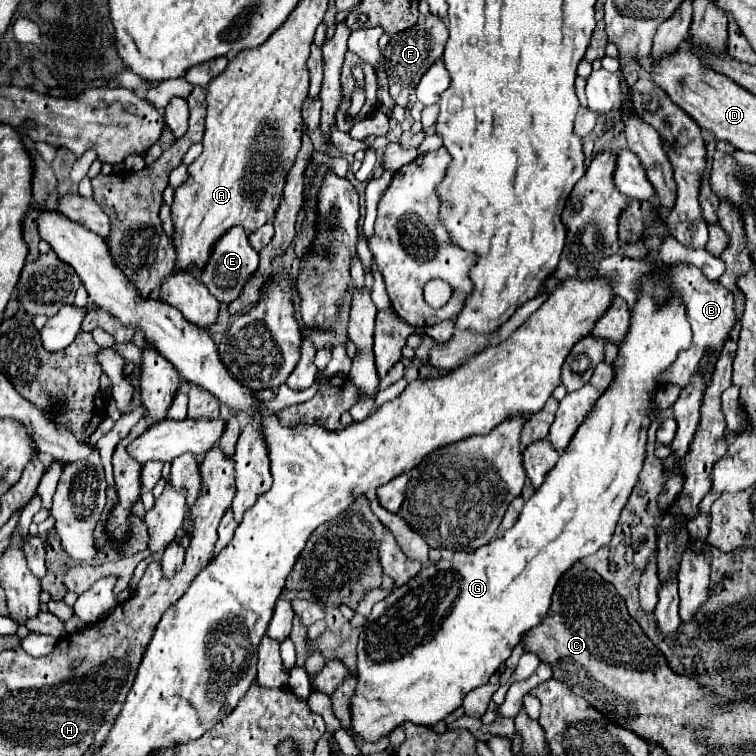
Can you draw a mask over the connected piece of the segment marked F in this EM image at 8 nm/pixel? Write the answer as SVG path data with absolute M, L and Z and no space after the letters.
M420 16L420 20L404 32L398 32L390 38L388 48L384 50L386 56L386 74L388 74L388 82L390 82L390 96L396 104L406 106L408 104L408 96L410 92L416 88L416 84L420 82L422 74L442 56L446 44L446 24L442 18L438 16Z

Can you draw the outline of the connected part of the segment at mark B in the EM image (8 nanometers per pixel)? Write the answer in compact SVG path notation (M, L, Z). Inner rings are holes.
M674 264L674 266L670 266L670 270L668 270L668 282L672 284L672 290L676 290L684 298L684 306L686 306L688 322L692 324L694 338L692 338L690 350L684 352L684 354L680 354L678 360L658 380L662 384L676 384L676 386L684 388L684 386L688 386L690 376L698 368L704 350L708 350L708 348L716 350L716 352L722 350L722 344L724 344L730 328L736 322L734 300L732 300L732 294L724 286L720 286L718 280L710 282L702 274L702 270L696 268L696 266L692 266L692 264Z

